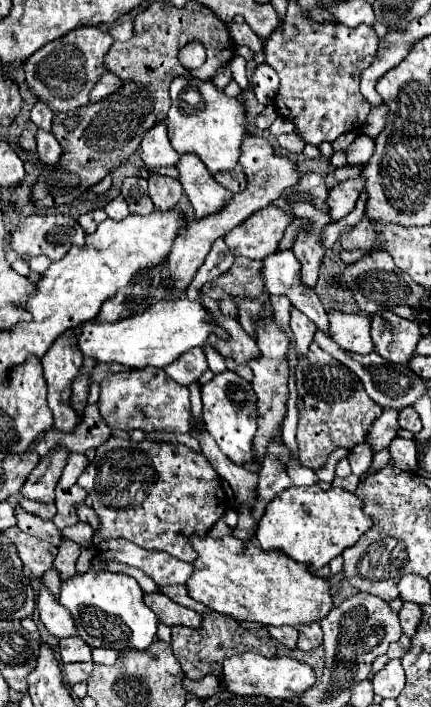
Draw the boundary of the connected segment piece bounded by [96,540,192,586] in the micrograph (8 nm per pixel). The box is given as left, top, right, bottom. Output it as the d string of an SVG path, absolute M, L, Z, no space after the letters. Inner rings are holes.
M124 540L104 542L104 546L100 546L100 550L96 550L96 556L114 558L128 566L140 568L158 586L184 584L188 578L188 572L192 570L192 564L172 558L170 554L164 554L158 550L144 550L144 548L140 548L132 542L124 542Z

